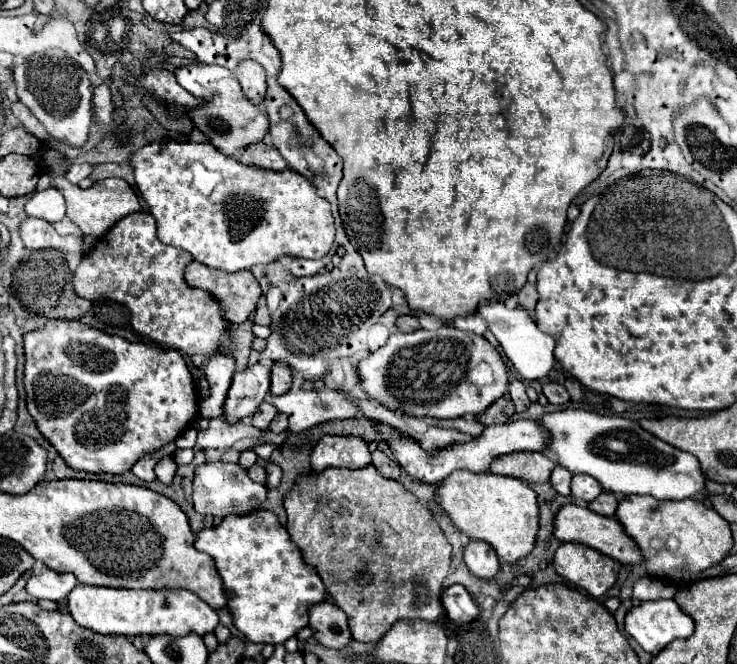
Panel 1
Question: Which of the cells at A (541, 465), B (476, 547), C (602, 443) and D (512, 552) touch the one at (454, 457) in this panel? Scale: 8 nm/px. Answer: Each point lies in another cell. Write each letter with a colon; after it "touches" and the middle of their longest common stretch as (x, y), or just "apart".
A: touches (515, 451)
B: apart
C: touches (548, 434)
D: touches (464, 469)

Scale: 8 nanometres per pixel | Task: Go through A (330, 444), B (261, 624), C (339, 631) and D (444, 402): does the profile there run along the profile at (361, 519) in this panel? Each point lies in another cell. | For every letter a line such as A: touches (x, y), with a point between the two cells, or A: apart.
A: touches (338, 467)
B: touches (307, 563)
C: touches (345, 615)
D: apart

